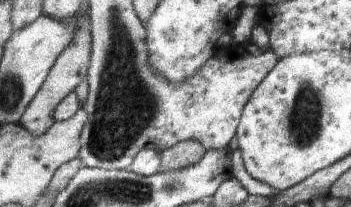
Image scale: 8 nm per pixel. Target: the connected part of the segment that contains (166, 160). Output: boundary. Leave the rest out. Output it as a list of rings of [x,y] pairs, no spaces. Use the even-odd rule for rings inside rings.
[[[196,140],[180,141],[171,149],[160,151],[160,170],[158,173],[194,166],[200,162],[200,158],[204,156],[205,152],[204,146]]]

